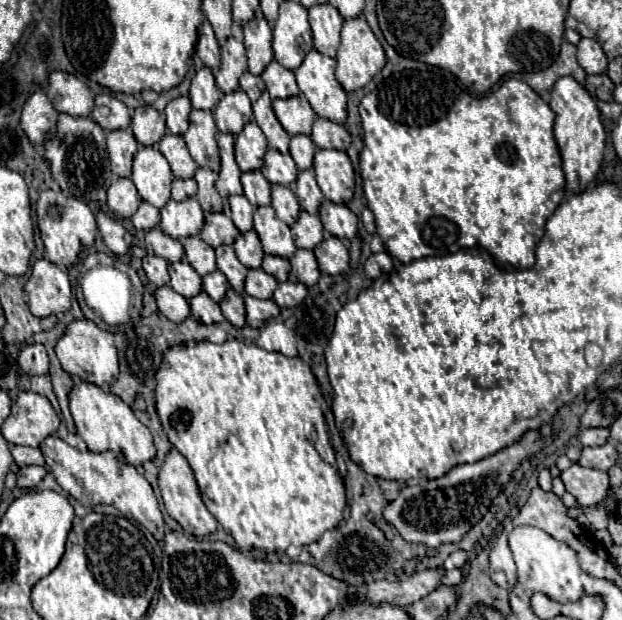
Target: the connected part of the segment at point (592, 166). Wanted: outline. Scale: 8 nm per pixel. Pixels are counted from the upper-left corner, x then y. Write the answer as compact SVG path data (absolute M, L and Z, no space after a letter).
M572 76L558 78L550 94L552 94L550 108L556 112L554 136L560 146L566 184L568 184L568 190L582 192L590 186L590 182L598 174L600 162L602 162L606 132L604 132L604 124L600 118L600 110L596 106L596 100L590 96L590 92L580 82L576 82Z

